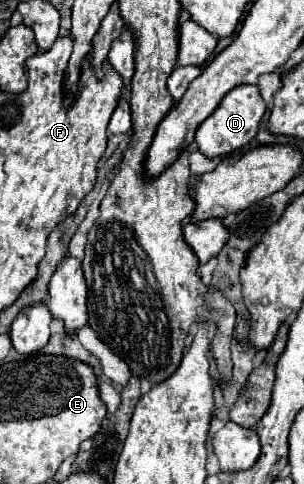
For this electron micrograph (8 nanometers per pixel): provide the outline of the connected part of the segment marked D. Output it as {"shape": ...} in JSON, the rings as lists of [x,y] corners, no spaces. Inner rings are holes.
{"shape":[[[241,84],[241,86],[233,88],[231,92],[227,92],[227,96],[221,100],[221,104],[215,108],[215,112],[197,128],[195,142],[197,142],[199,150],[205,156],[215,158],[215,156],[227,156],[227,154],[239,150],[241,146],[249,144],[257,134],[257,128],[259,128],[259,122],[261,122],[265,110],[267,110],[267,106],[265,106],[265,100],[261,98],[257,86]]]}

